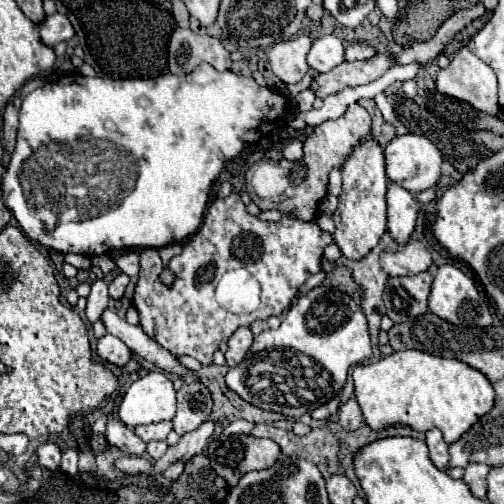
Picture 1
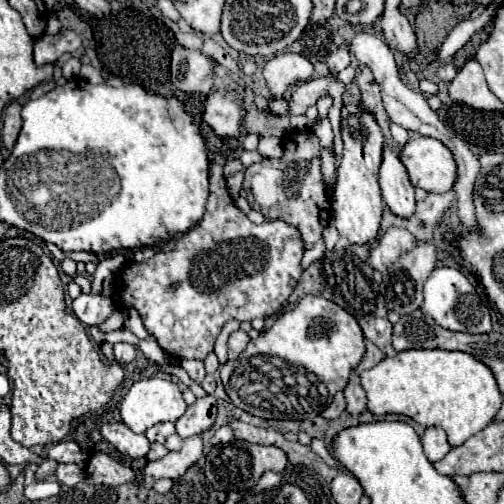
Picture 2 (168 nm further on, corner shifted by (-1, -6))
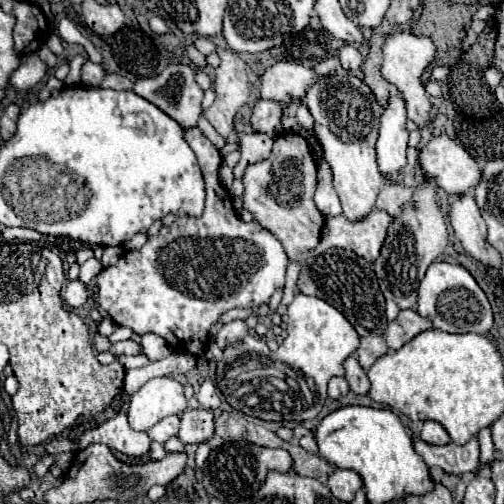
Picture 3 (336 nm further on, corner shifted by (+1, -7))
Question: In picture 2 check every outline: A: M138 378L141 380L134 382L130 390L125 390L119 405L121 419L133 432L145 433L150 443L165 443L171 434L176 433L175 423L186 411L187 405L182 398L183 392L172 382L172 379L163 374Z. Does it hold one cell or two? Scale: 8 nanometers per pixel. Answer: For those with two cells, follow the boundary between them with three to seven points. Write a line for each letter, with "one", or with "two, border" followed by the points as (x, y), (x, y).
A: two, border (174, 423), (171, 421), (160, 421), (152, 425), (145, 433)

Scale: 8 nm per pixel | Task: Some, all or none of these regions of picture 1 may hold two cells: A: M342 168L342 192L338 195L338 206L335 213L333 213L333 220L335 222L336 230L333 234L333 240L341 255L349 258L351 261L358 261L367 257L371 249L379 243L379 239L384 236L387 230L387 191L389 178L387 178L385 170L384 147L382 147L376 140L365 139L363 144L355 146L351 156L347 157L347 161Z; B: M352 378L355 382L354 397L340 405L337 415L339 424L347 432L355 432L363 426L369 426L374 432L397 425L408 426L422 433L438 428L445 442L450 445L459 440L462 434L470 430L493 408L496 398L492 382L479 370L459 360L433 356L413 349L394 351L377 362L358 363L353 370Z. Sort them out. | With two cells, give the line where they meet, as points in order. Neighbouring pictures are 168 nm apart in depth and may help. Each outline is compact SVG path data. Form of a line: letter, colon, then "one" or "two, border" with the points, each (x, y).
A: one
B: two, border (354, 396), (360, 411), (366, 425)

